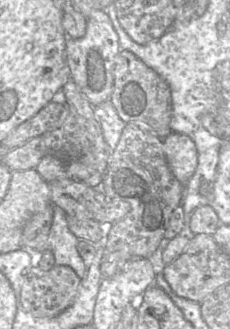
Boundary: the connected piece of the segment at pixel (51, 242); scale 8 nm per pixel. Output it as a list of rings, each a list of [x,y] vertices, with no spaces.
[[[57,206],[53,207],[53,220],[46,242],[37,249],[25,249],[34,253],[50,250],[57,266],[69,266],[82,279],[86,265],[79,255],[79,239],[71,232],[66,213]]]

